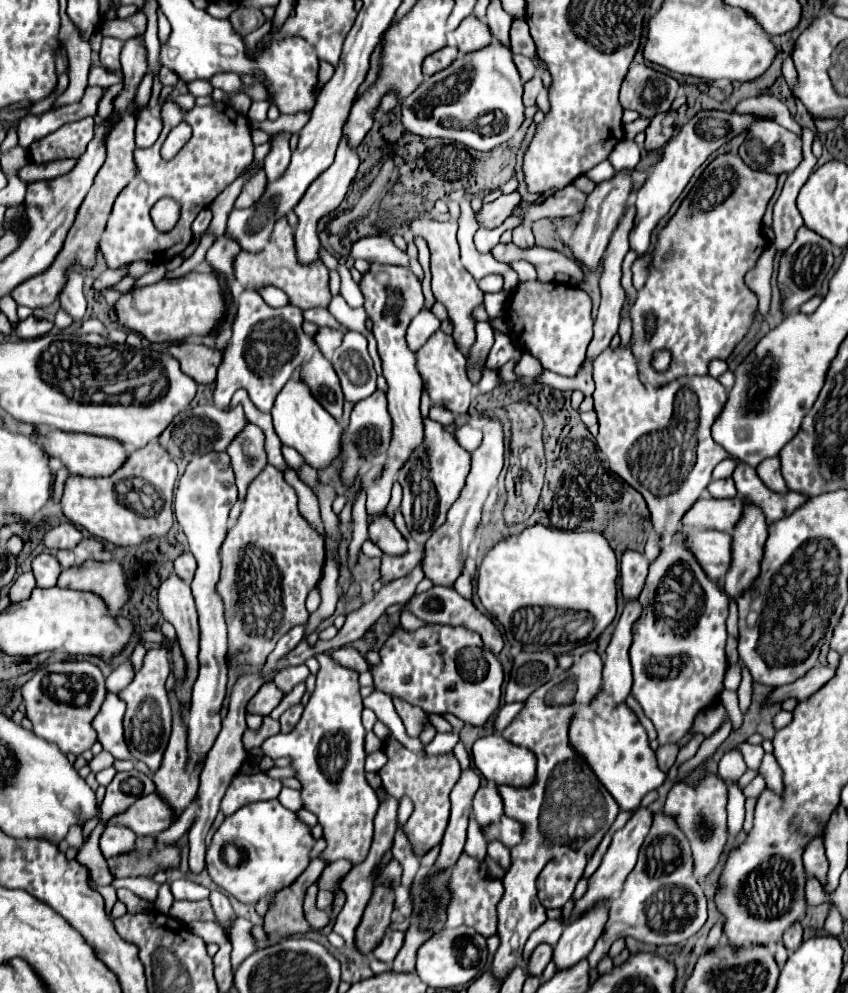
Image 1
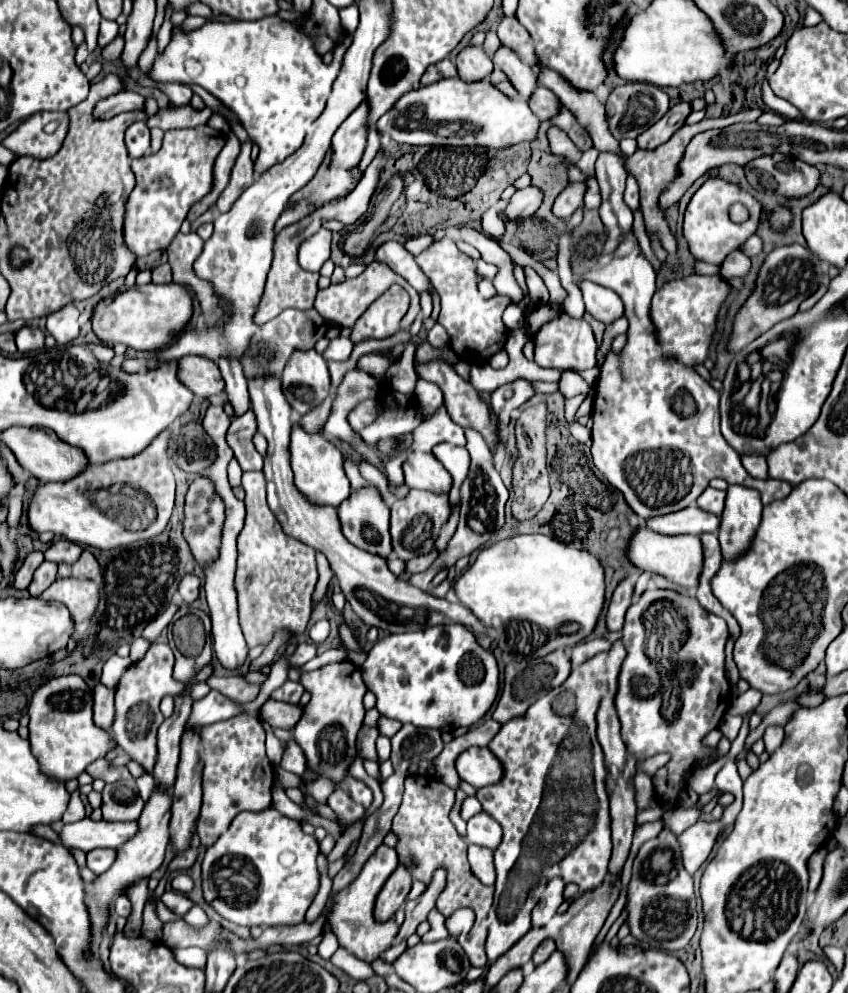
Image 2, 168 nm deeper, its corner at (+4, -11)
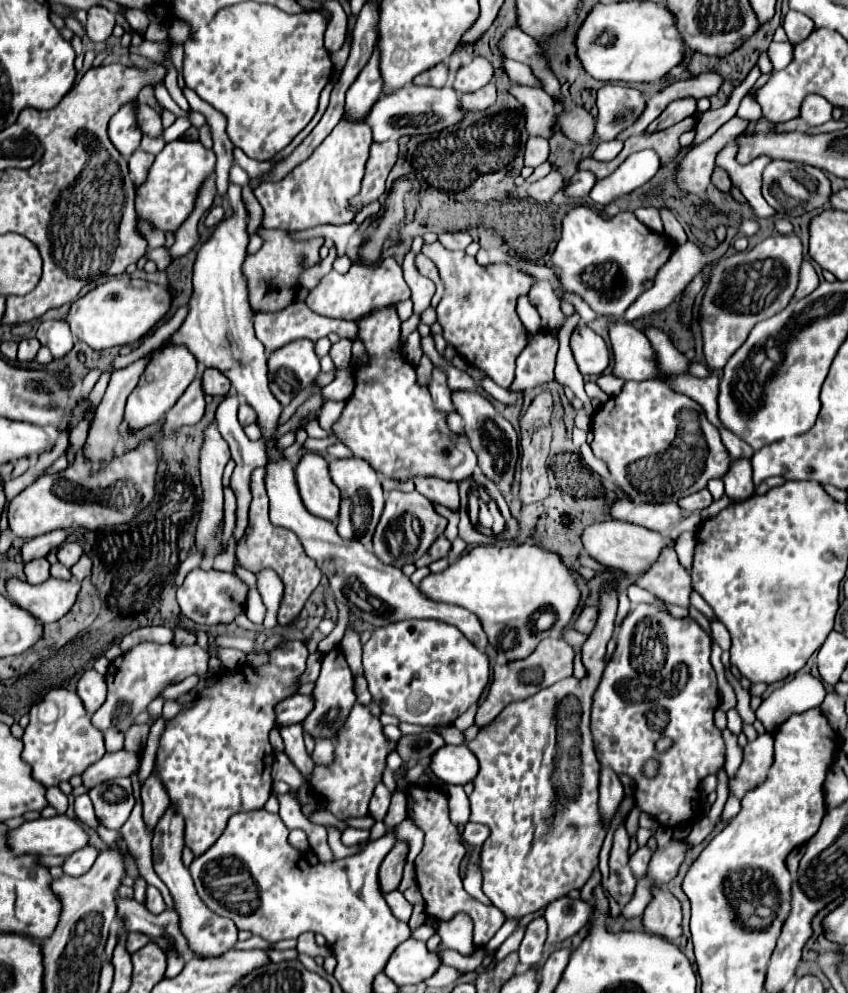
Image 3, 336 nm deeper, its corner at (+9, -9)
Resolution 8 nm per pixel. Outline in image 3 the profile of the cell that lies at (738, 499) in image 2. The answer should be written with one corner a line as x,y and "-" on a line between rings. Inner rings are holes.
731,459
729,471
723,477
725,481
725,495
729,495
735,503
745,501
753,495
753,479
751,479
751,459
735,461

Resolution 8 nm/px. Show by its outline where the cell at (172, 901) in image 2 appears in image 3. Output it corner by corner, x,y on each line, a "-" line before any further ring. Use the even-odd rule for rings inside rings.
147,885
147,889
145,889
145,903
143,903
151,913
161,913
161,911
165,911
165,901
163,901
163,897
161,897
161,893
155,889
155,887
151,887
151,885

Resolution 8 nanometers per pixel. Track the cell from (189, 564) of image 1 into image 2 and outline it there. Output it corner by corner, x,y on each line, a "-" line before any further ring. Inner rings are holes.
192,573
184,575
184,579
178,585
178,593
184,599
184,603
188,603
188,605
198,597
198,589
200,589
200,579

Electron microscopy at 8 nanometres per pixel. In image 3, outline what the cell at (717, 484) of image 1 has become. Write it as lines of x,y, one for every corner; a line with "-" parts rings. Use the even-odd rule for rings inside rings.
703,489
703,491
699,491
699,493
695,493
695,495
689,495
689,497
683,497
683,499
679,499
677,501
677,505
681,507
681,509
685,509
685,511
701,511
701,509
705,509
705,507
709,507
713,503
713,497
711,497
711,493
707,491
707,489

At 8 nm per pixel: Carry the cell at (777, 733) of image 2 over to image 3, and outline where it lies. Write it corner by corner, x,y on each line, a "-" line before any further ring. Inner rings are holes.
769,733
759,735
755,741
745,745
743,763
737,769
737,775
729,779
729,795
743,799
743,795
757,785
761,785
773,763
773,737

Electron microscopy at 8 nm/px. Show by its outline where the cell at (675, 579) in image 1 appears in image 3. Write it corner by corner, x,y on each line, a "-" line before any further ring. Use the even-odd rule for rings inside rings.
643,603
637,605
621,623
617,649
603,671
597,691
593,693
591,735
597,749
597,761
611,767
617,775
629,775
635,781
637,807
645,813
651,813
655,821
667,829
685,827
699,819
703,813
699,783
707,775
715,775
725,763
725,743
721,731
713,723
713,713
719,707
719,693
709,655
711,639
691,617
677,619
653,605
-
661,737
669,737
673,741
665,753
655,751
655,743
-
647,759
657,759
661,763
659,775
653,779
647,779
641,773
641,767

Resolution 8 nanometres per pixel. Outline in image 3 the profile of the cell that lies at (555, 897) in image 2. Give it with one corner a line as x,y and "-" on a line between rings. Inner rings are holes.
539,917
531,921
525,931
525,937
519,947
519,961
525,963
527,967
539,965
545,951
545,939
547,939
547,923
543,917

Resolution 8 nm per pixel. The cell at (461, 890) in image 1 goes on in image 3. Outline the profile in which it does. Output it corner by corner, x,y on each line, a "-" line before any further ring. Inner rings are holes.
411,785
407,797
407,811
409,817
417,823
417,827
421,827
425,833
423,851
415,859
415,875
417,875
417,887
425,901
427,917
433,921
451,921
457,913
469,915
473,921
473,941
477,947
485,947
491,941
491,937
501,929
505,917
497,907
483,905
481,901
467,895
463,889
463,883
459,879
459,861
465,855
465,847
461,843
461,833
449,819
447,795
433,785
423,785
423,787

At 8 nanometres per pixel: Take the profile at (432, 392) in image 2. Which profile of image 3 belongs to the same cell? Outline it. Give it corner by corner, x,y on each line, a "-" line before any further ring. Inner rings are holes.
423,355
421,361
419,361
419,365
417,365
417,377
419,377
419,381
423,381
423,385
429,383
429,379
431,379
431,369
433,369
431,359
429,359
427,355

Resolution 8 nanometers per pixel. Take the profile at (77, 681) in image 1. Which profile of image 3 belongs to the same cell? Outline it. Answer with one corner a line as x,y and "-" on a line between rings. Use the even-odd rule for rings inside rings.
51,689
41,703
31,707
31,721
23,735
23,759
31,765
33,777
45,787
69,781
73,775
81,775
89,765
105,755
103,733
95,729
77,693
67,689

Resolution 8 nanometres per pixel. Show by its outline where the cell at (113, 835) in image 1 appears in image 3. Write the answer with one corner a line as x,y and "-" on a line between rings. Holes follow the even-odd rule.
83,847
65,859
63,873
71,875
71,877
79,877
91,869
91,865
95,863
97,857
99,857
99,851
95,847

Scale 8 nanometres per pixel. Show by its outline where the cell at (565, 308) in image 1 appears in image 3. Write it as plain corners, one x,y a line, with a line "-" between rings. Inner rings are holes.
579,325
577,333
571,335
571,351
583,375
601,375
611,363
607,343
587,325

